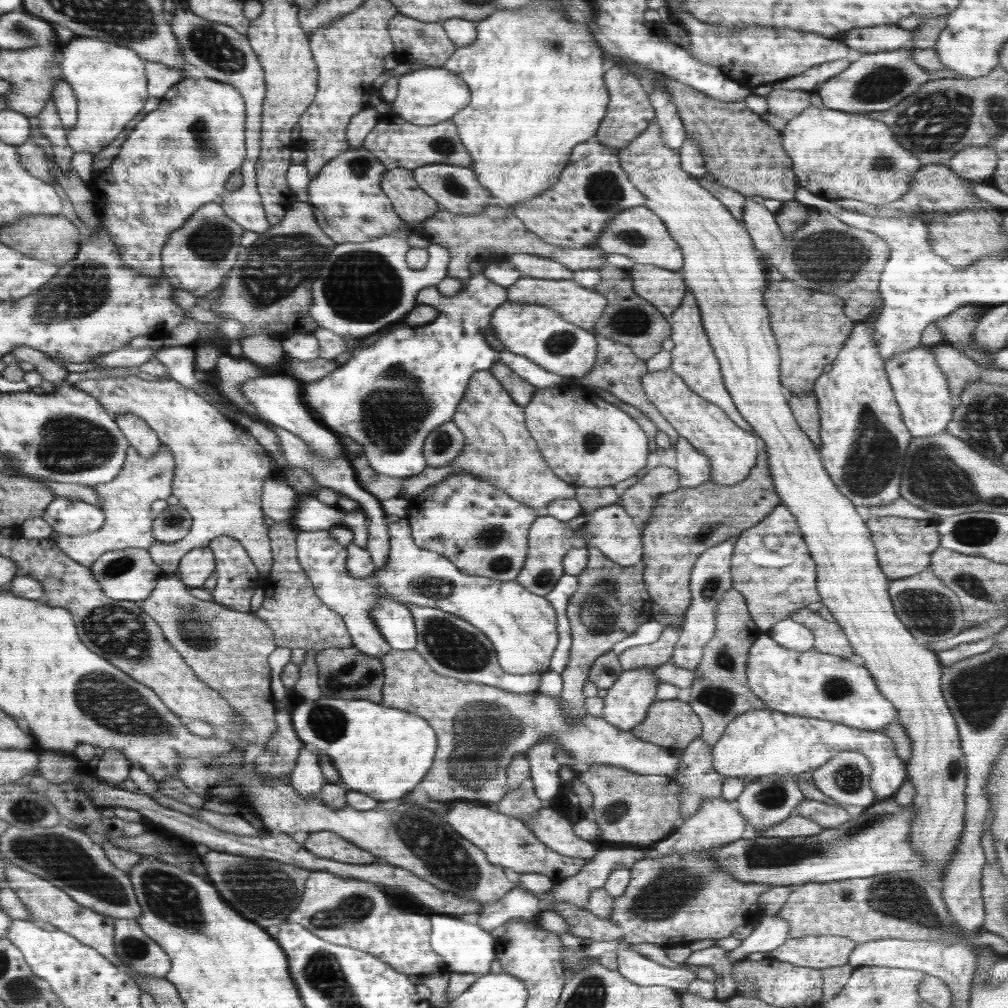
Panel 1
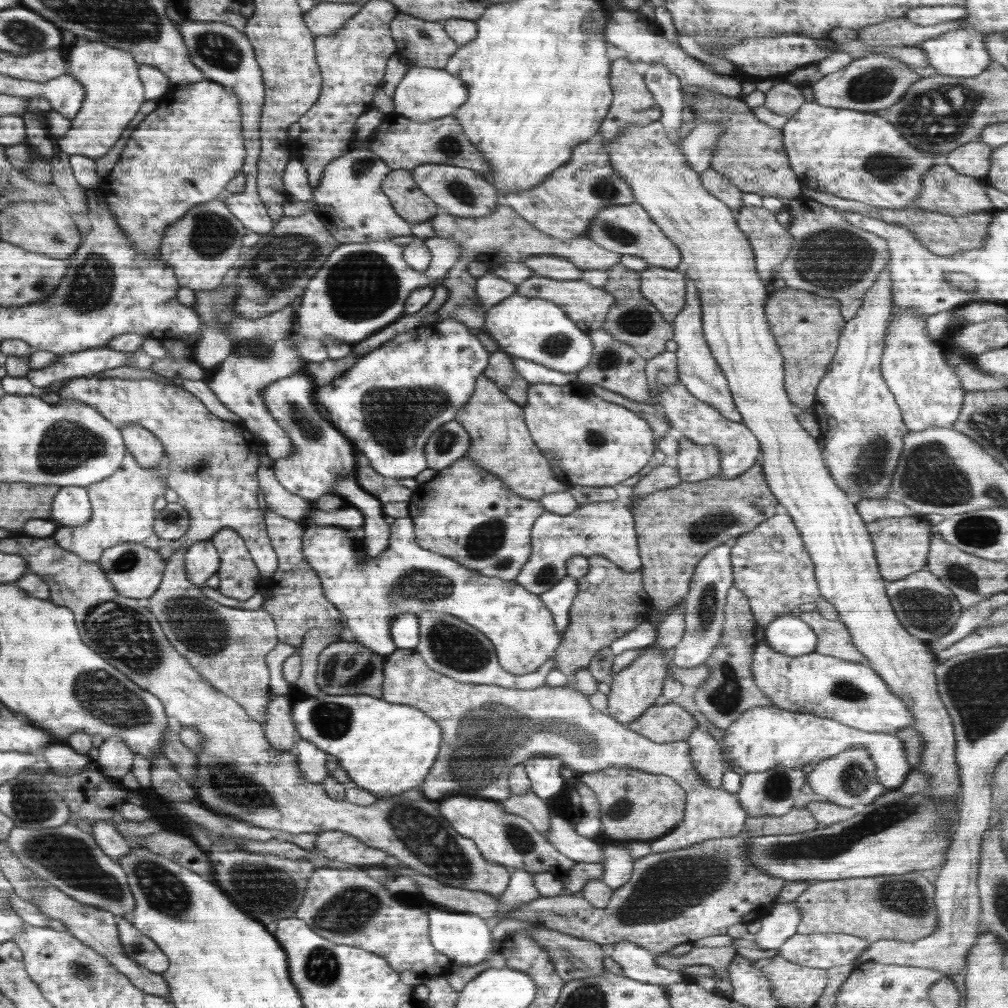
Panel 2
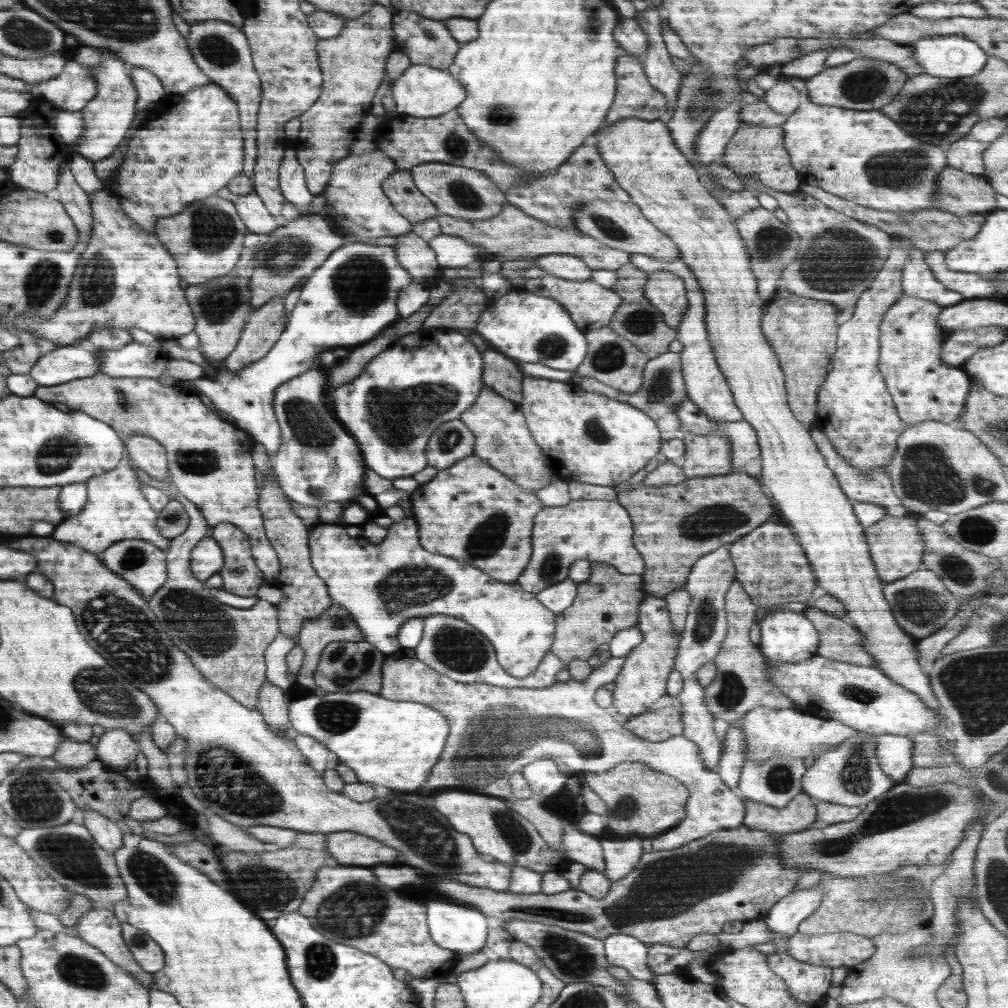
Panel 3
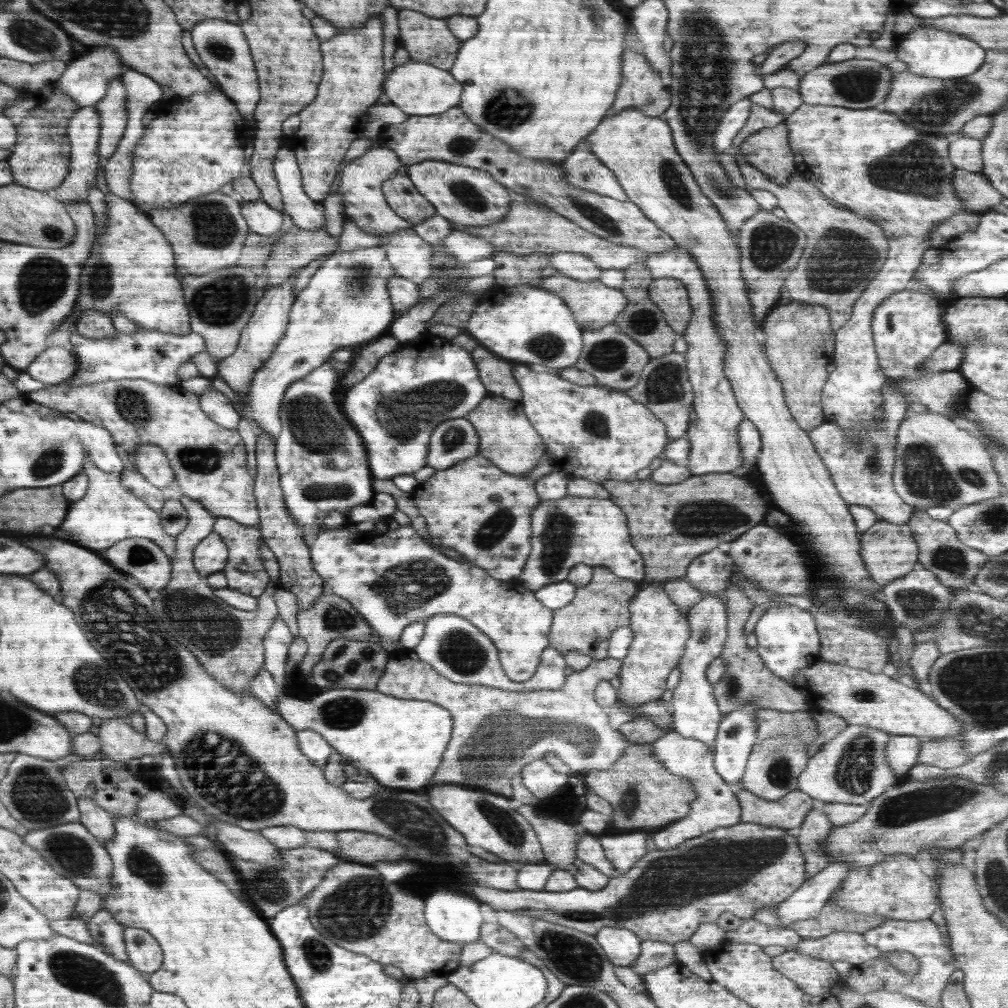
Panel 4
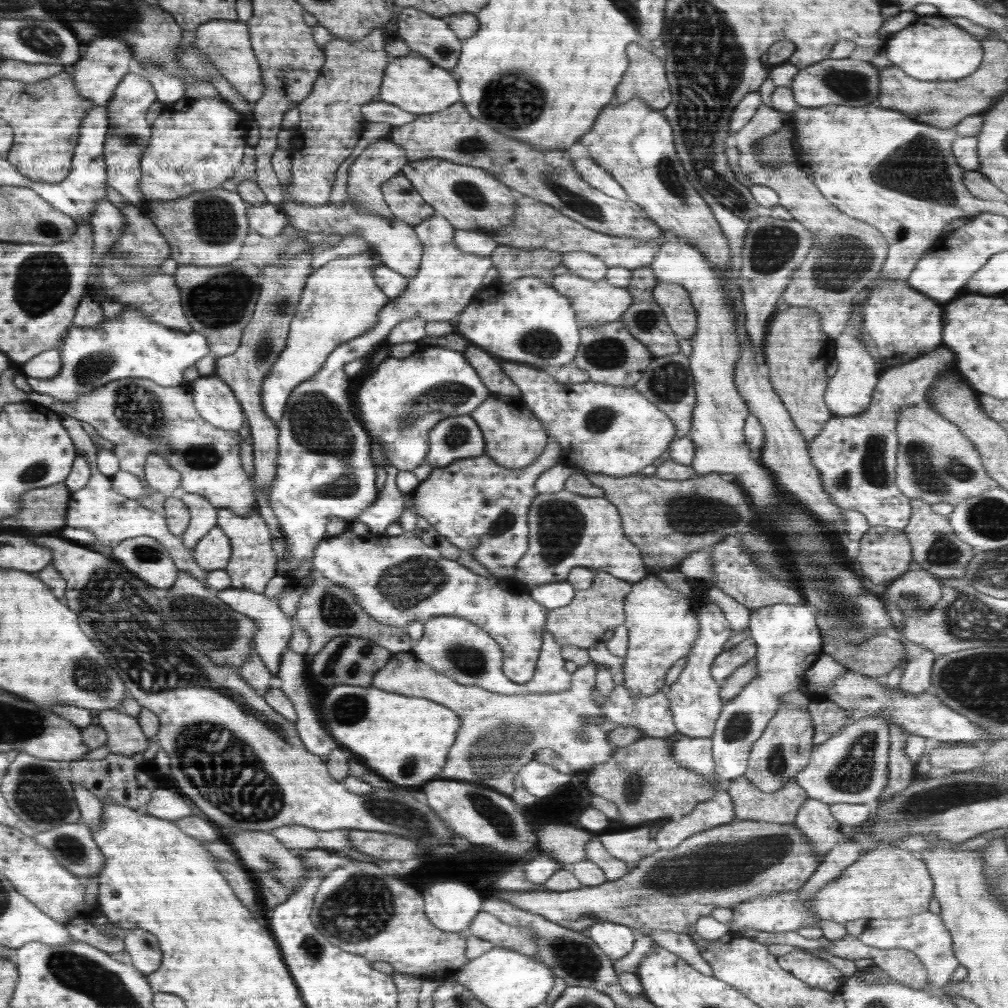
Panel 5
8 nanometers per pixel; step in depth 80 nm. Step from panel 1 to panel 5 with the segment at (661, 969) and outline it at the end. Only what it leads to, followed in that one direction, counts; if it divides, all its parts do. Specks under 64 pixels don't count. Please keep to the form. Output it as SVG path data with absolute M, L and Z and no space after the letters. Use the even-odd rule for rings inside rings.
M600 920L588 927L586 933L613 961L626 956L638 937L629 926Z

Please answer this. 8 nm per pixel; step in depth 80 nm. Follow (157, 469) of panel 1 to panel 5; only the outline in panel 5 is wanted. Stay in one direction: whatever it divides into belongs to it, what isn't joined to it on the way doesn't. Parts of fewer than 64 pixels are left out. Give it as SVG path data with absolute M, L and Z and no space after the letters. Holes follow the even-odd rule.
M63 413L60 416L60 423L66 429L68 436L72 439L74 447L88 460L90 466L90 478L87 485L76 494L70 495L70 506L67 510L66 526L69 528L82 528L94 533L95 543L104 546L114 547L127 538L152 537L163 543L171 553L171 557L178 565L179 570L187 570L195 578L206 581L206 572L200 568L195 561L193 550L185 544L181 535L176 536L168 531L166 518L160 510L154 510L142 506L137 499L128 498L121 494L116 494L112 490L112 479L108 475L102 474L97 467L97 448L94 446L89 434L81 426L81 421Z

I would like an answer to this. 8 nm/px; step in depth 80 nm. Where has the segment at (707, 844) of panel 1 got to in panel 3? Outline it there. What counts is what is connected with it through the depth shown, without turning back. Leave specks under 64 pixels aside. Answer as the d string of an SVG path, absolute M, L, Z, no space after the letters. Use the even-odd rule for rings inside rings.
M400 647L384 659L379 694L388 700L431 706L447 718L449 734L442 755L421 787L430 794L460 788L510 801L509 776L543 757L562 762L570 775L607 772L622 762L640 762L650 770L677 778L689 794L686 816L677 825L650 838L652 851L680 848L710 833L742 826L746 806L740 790L728 788L720 775L704 766L696 744L684 736L648 742L628 730L614 730L614 722L606 720L610 716L596 704L594 695L598 688L615 680L624 661L624 656L610 657L581 682L571 678L542 689L509 689L457 683L416 658L413 649Z

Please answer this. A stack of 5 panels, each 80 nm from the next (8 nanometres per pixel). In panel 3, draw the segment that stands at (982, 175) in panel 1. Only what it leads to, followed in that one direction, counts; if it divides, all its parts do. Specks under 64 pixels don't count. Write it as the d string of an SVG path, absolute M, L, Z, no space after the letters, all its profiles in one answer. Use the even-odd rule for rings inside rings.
M970 136L953 142L945 152L947 166L968 174L981 175L985 171L982 153L988 145L989 142L979 141Z

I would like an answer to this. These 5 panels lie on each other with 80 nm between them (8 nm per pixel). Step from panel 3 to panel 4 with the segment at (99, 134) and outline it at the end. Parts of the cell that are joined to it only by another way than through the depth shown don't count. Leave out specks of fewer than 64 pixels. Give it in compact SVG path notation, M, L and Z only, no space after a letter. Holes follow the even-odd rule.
M119 74L111 84L108 93L94 106L101 114L101 138L99 152L103 161L112 156L118 148L127 128L127 90Z

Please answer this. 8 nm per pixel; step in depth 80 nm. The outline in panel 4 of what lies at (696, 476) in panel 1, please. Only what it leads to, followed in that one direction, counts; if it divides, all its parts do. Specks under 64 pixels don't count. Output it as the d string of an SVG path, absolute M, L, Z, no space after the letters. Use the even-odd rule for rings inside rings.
M678 246L662 254L651 254L643 265L644 268L650 270L653 279L668 277L681 281L688 292L690 308L692 308L690 323L686 327L685 334L682 334L688 344L685 361L689 374L688 382L694 392L692 409L697 416L685 434L691 446L687 467L692 475L736 472L743 465L738 430L745 416L738 406L724 372L724 355L727 346L719 329L712 322L713 300L706 288L706 280L702 272L698 270L698 264L694 262L694 258L688 254L688 251Z

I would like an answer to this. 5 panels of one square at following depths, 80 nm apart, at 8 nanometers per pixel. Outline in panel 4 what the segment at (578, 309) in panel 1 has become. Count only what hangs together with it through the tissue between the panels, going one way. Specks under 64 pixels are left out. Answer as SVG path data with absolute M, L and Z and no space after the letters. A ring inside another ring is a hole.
M560 273L543 279L538 288L540 290L548 290L551 294L556 294L556 296L563 298L563 301L567 304L566 306L570 308L576 324L584 331L588 329L600 330L600 328L614 323L614 319L616 319L618 314L622 313L628 302L628 299L620 292L620 289L608 288L598 279L584 282L568 278L568 276Z

